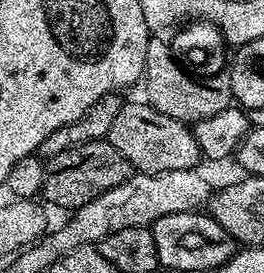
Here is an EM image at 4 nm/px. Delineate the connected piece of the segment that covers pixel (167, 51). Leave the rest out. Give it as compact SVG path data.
M158 38L148 42L146 51L146 84L145 99L160 114L168 114L168 118L181 120L187 126L193 126L204 118L212 118L212 114L220 114L220 110L231 107L229 75L199 76L193 68L182 63L174 53L173 47Z

